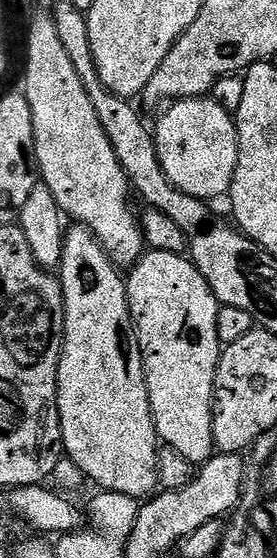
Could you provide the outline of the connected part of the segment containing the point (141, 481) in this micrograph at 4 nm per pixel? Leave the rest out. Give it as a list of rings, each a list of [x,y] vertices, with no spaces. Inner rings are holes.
[[[75,225],[64,234],[63,259],[57,268],[57,278],[63,287],[63,356],[59,358],[59,376],[57,389],[59,390],[59,420],[63,434],[63,449],[66,458],[75,463],[80,473],[88,480],[95,482],[96,488],[113,493],[127,494],[138,501],[146,500],[156,494],[159,487],[159,452],[161,440],[155,434],[155,419],[151,416],[151,406],[147,396],[147,379],[143,376],[143,354],[139,352],[136,336],[133,334],[131,310],[127,304],[127,284],[120,268],[116,267],[103,251],[103,247],[95,239],[95,235],[88,227]]]

